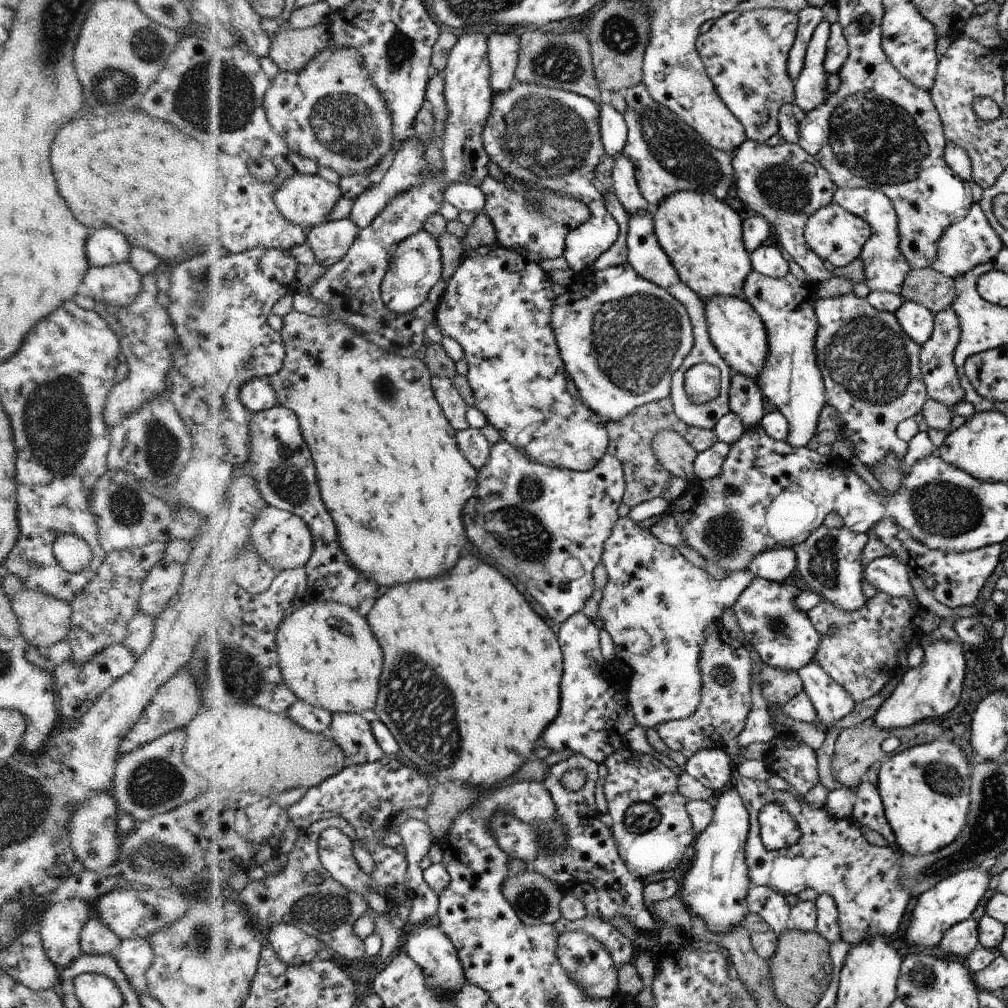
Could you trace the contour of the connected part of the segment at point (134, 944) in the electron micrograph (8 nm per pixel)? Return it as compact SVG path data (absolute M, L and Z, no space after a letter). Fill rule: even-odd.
M143 938L121 940L121 942L122 944L118 946L118 950L114 954L116 962L120 965L132 988L139 995L146 993L146 973L156 958L154 950L149 941Z

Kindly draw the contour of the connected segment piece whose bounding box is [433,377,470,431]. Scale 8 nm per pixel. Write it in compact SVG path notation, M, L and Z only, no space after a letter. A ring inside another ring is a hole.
M434 377L434 390L437 391L438 400L444 408L449 421L457 431L470 428L466 421L467 404L458 392L455 381L450 378Z

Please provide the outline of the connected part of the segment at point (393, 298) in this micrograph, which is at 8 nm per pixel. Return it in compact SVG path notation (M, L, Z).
M424 229L408 238L398 248L393 268L390 269L383 285L383 298L386 304L398 314L414 312L429 300L432 289L443 279L444 269L441 241L434 234Z

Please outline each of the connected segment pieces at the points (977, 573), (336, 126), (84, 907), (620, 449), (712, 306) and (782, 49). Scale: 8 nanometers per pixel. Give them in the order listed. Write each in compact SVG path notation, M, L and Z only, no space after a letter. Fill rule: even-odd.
M892 518L876 523L874 534L886 546L890 546L894 557L918 574L918 578L926 584L926 588L940 604L952 609L960 606L973 606L980 594L980 588L986 584L990 574L996 570L996 564L1000 562L1000 554L1002 554L1002 544L992 544L967 552L932 550L924 546L922 542L914 540L910 532L896 526Z
M335 41L322 50L304 70L281 71L273 80L265 105L272 126L282 138L286 138L294 152L316 160L323 168L331 168L341 176L356 176L376 170L397 144L394 138L394 114L380 88L374 84L370 70L364 66L364 54L357 48L338 46Z
M84 900L57 902L44 912L38 931L46 956L56 968L70 968L78 960L81 930L92 912L92 905Z
M670 398L648 402L638 409L632 410L628 416L622 420L606 421L606 432L608 432L608 446L606 453L617 458L622 465L625 475L625 501L629 507L638 506L646 500L664 496L664 490L668 488L670 482L670 471L658 462L653 449L653 439L660 430L675 430L685 438L686 442L697 452L701 453L712 448L717 441L717 434L713 430L701 429L690 426L678 418L673 409L673 402Z
M712 296L703 301L706 322L709 323L709 335L714 346L724 356L725 361L732 367L732 372L744 374L752 380L758 379L766 365L769 356L769 337L761 315L742 296Z
M754 9L735 11L724 14L714 21L714 26L700 34L697 49L705 62L710 80L717 87L722 102L733 111L738 122L745 127L745 134L754 142L764 143L778 132L778 108L794 103L794 82L788 74L788 52L794 44L798 28L798 16L794 12L782 9Z

